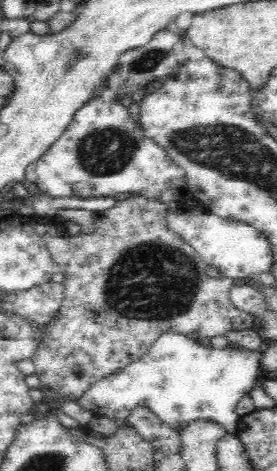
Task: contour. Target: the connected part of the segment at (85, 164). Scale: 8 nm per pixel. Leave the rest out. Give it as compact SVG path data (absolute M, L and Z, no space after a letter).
M101 96L94 97L80 107L69 123L67 130L59 135L50 149L39 157L30 167L27 167L21 183L35 185L35 189L53 198L58 197L112 197L121 193L133 193L169 205L176 204L185 191L185 173L178 167L159 145L148 139L138 129L135 120L129 116L129 108L121 104L119 99L106 100Z

